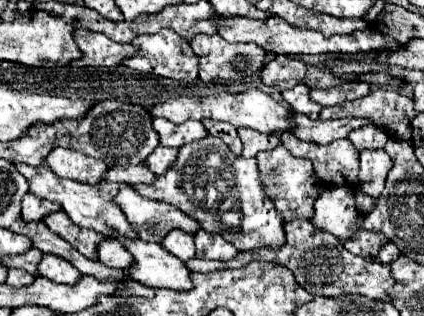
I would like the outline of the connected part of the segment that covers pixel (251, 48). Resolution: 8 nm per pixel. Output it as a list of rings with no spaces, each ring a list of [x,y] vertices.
[[[196,35],[190,41],[194,53],[200,57],[200,79],[242,79],[258,71],[264,63],[266,51],[256,43],[228,43],[216,35]]]

